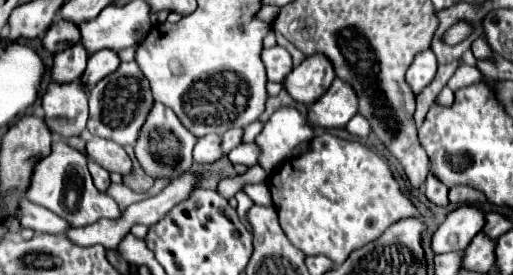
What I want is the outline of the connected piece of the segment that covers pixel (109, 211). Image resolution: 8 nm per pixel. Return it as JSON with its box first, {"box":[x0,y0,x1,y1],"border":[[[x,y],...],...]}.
{"box":[26,140,120,226],"border":[[[62,140],[52,142],[50,156],[42,158],[36,164],[34,176],[30,182],[30,190],[26,192],[26,196],[32,202],[36,202],[36,204],[52,210],[60,218],[64,218],[70,226],[86,226],[86,224],[94,224],[100,218],[118,218],[120,216],[118,204],[110,196],[98,192],[96,186],[92,184],[90,172],[86,168],[86,156]]]}

